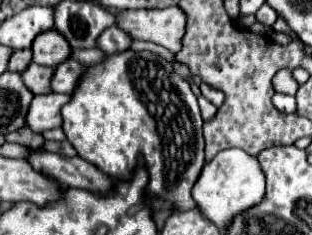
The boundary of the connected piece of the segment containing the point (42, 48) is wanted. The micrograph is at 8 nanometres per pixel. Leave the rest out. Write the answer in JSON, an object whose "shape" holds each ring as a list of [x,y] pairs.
{"shape":[[[47,29],[47,33],[39,33],[31,49],[33,49],[33,61],[47,67],[55,67],[63,63],[71,53],[71,47],[57,29]]]}

